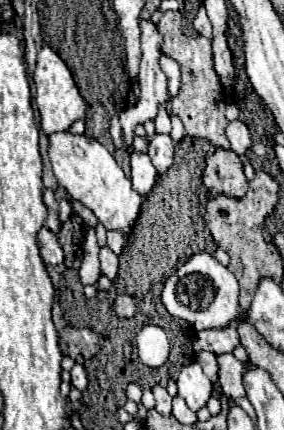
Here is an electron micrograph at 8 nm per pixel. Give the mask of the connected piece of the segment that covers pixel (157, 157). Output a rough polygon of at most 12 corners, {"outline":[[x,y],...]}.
{"outline":[[155,134],[147,154],[159,174],[173,164],[175,142]]}

